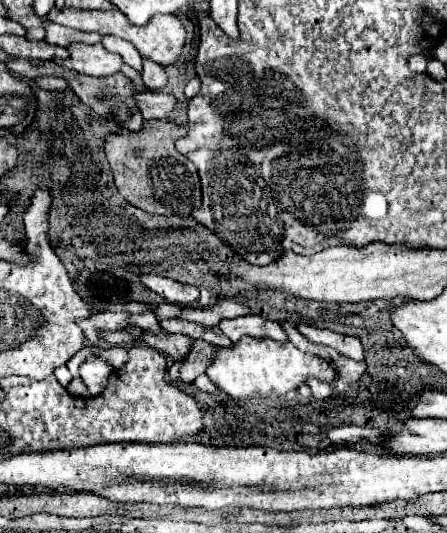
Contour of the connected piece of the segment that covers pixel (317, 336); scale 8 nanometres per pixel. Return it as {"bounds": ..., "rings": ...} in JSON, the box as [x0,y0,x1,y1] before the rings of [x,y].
{"bounds":[297,324,363,360],"rings":[[[297,324],[297,330],[309,338],[315,344],[323,344],[323,346],[331,346],[335,350],[339,350],[341,354],[353,358],[353,360],[363,360],[363,348],[361,342],[353,336],[343,336],[331,330],[321,330],[321,328],[313,328],[307,324]]]}

